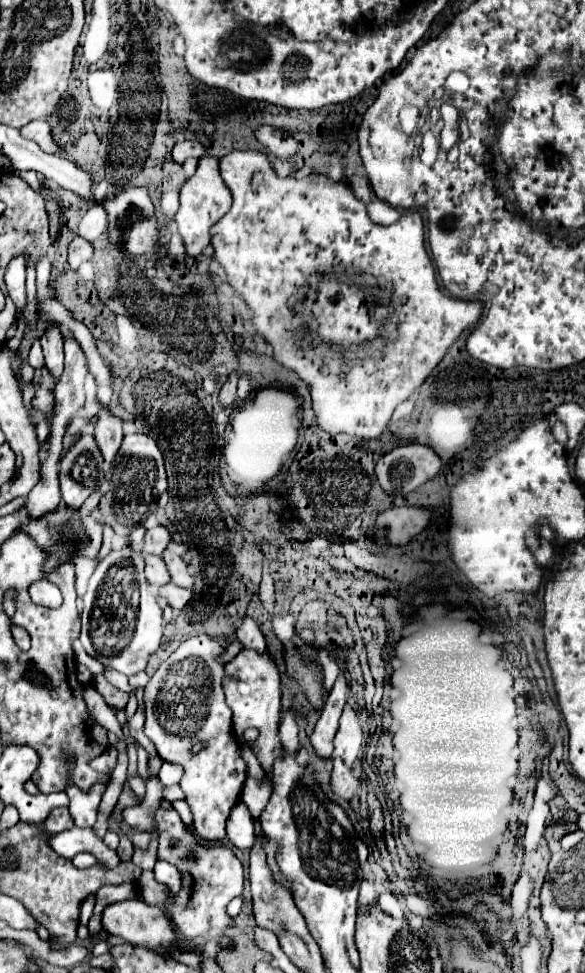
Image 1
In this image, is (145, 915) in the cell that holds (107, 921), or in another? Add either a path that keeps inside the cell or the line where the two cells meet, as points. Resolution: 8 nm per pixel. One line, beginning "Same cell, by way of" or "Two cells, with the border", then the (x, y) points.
Same cell, by way of (134, 909)

